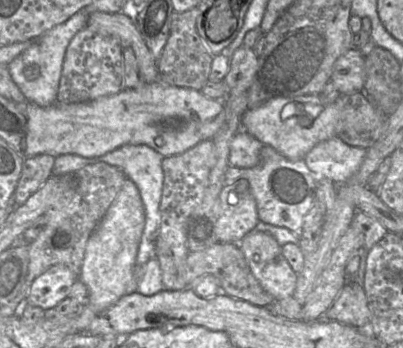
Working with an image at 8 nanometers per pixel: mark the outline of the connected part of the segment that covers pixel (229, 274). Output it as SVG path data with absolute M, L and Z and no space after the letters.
M217 243L201 251L189 252L186 259L187 287L206 274L219 279L221 290L228 296L241 299L256 306L270 306L275 299L267 293L251 272L237 243Z

